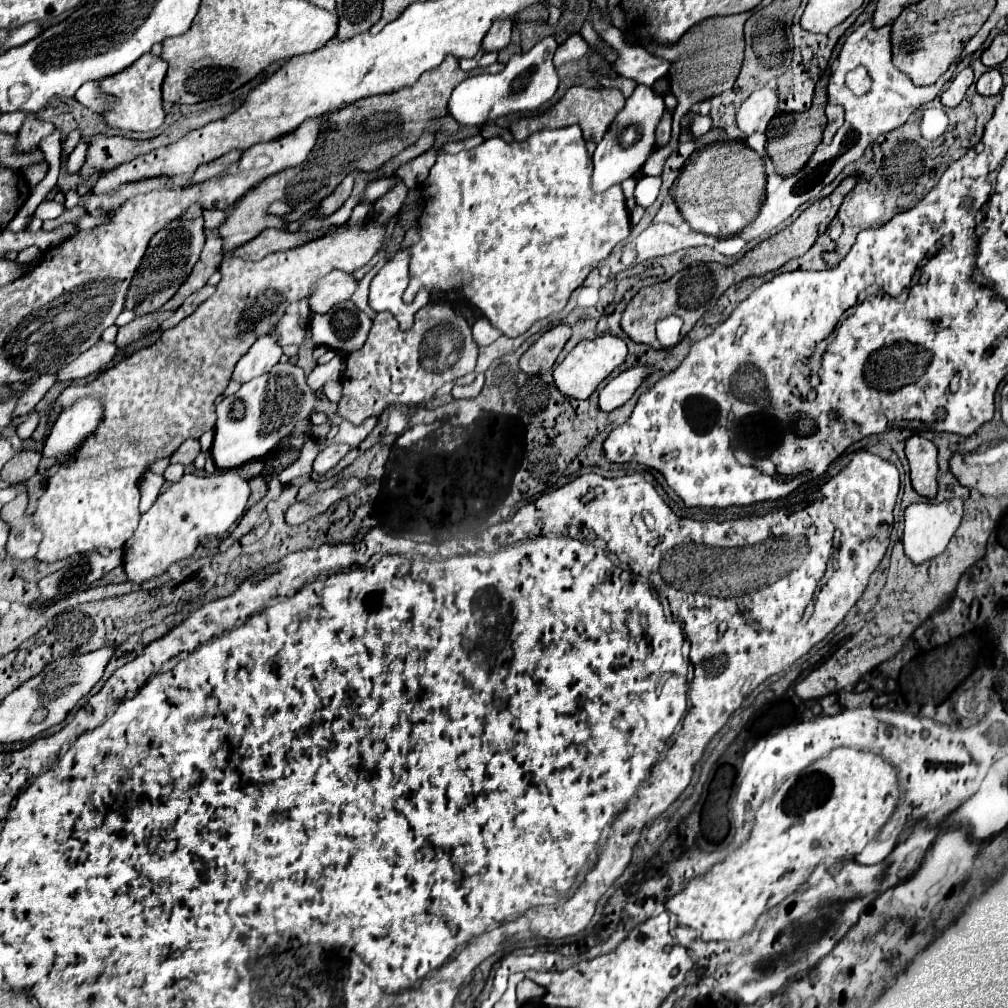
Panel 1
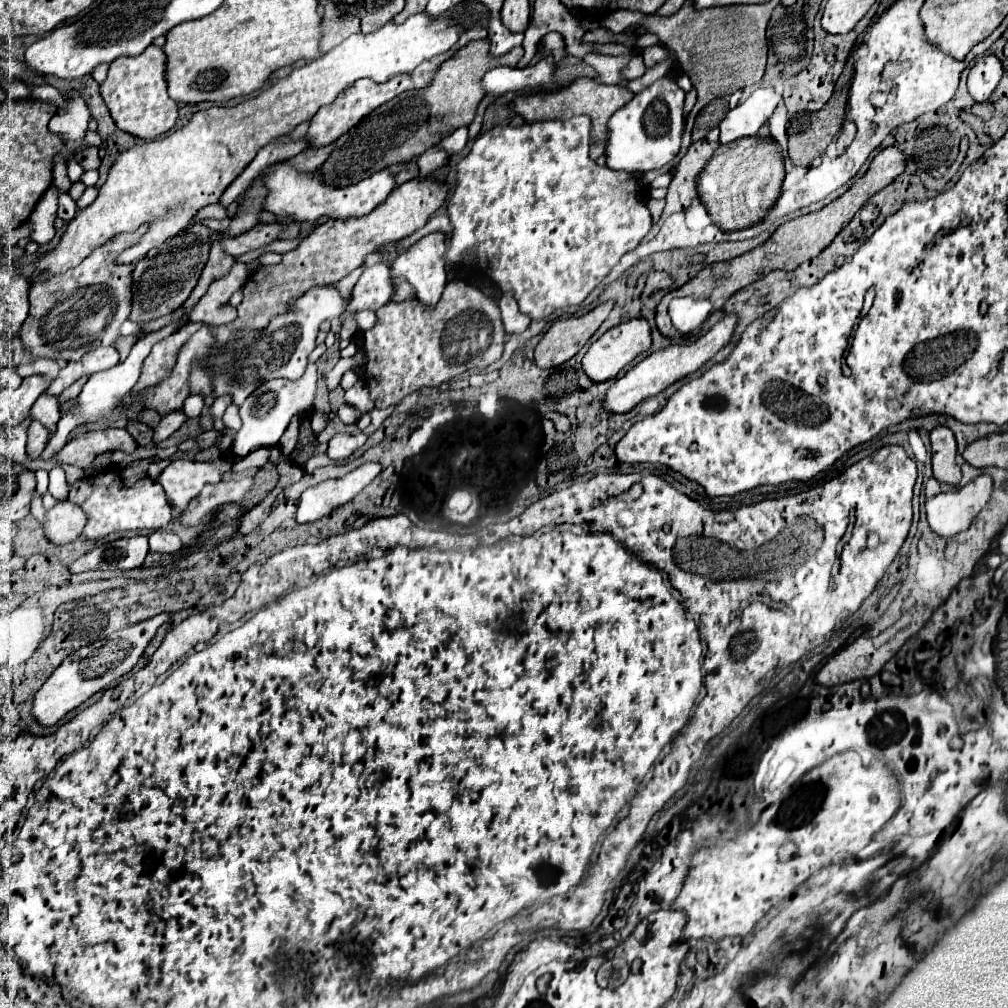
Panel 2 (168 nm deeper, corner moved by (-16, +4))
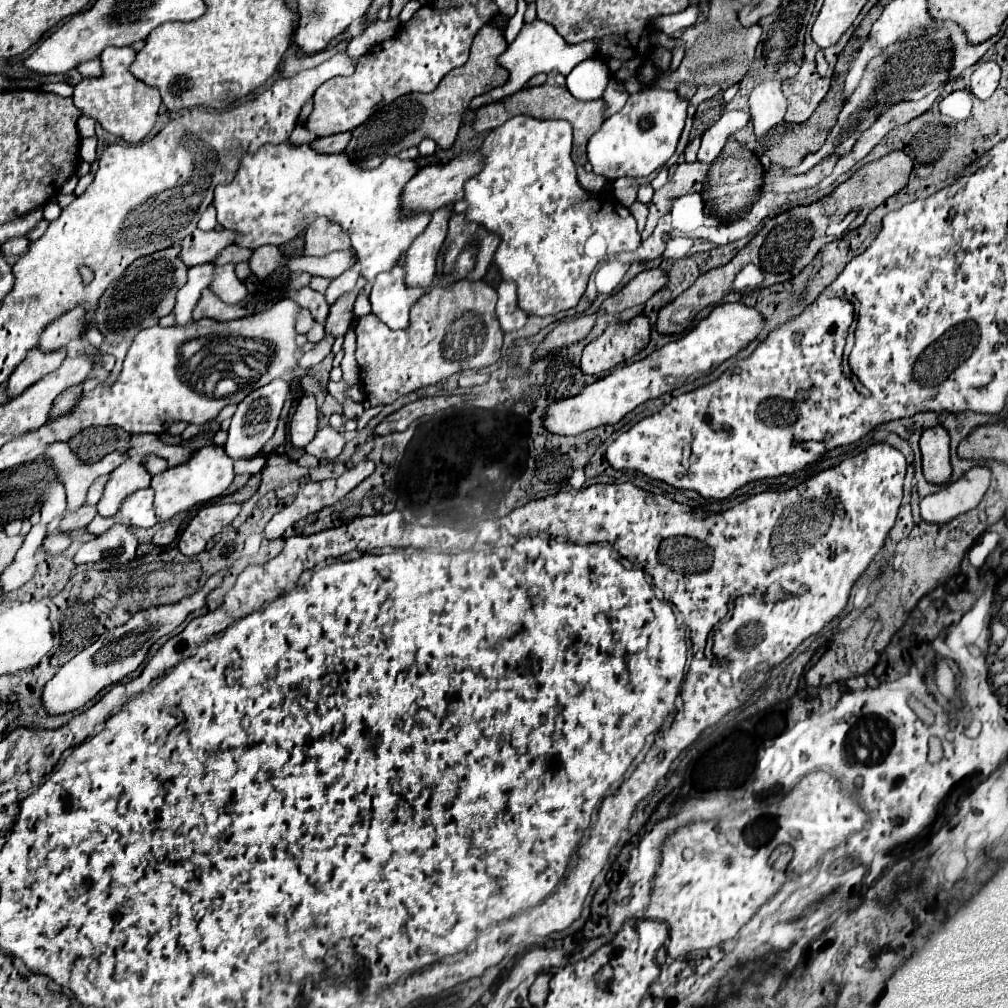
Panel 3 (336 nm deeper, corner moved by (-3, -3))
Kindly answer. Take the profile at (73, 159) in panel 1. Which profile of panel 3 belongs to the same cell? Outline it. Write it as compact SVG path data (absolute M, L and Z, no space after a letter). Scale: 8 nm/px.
M105 48L101 54L103 74L99 78L83 78L73 90L73 102L81 110L81 116L97 120L103 130L123 138L129 144L137 144L147 138L155 126L161 106L159 92L131 74L129 66L133 64L135 56L137 52L133 48Z

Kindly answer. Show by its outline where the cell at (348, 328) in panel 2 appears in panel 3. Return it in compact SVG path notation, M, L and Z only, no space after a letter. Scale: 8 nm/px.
M351 292L351 294L345 294L341 296L329 310L329 318L327 318L327 324L325 324L325 332L333 334L333 338L339 338L339 336L345 336L347 330L351 328L353 324L353 302L357 298L357 292Z

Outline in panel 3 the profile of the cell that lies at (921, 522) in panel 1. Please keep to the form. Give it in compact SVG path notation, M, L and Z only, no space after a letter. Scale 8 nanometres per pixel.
M981 466L971 468L957 482L947 484L937 494L925 496L919 504L921 518L929 524L943 526L953 518L957 518L959 514L969 512L981 502L989 486L989 478L991 478L991 472L987 468L981 468Z

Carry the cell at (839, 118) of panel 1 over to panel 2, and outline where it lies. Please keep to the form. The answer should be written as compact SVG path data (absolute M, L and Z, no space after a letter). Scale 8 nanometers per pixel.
M850 119L848 123L844 123L844 125L842 125L842 131L840 131L838 139L836 139L836 151L838 151L838 155L840 155L840 153L844 153L844 151L850 147L850 143L852 143L854 135L856 135L856 125L854 125L854 121Z

